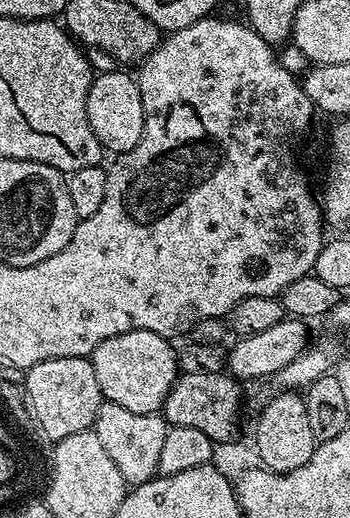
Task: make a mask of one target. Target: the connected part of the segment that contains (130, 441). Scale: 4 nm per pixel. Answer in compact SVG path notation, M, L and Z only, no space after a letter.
M104 401L99 406L93 430L109 459L121 471L125 483L138 485L156 478L157 460L161 457L161 444L165 441L168 426L162 414L129 413L129 409L121 409L121 405Z

